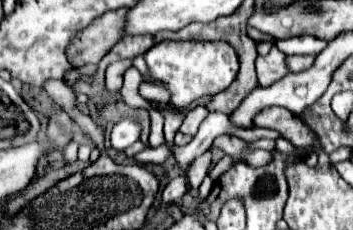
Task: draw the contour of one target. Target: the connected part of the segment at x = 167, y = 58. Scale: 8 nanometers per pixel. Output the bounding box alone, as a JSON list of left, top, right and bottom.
[143,40,239,106]

